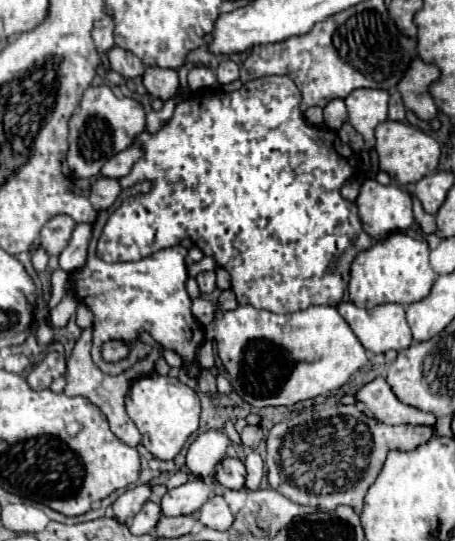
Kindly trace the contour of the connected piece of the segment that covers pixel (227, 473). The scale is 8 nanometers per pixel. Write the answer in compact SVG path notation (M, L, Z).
M223 457L223 461L215 467L213 477L227 489L243 489L245 487L245 465L237 457Z

